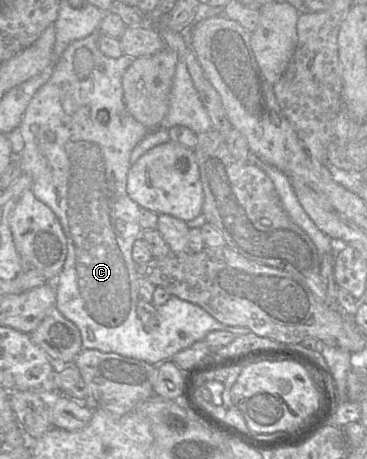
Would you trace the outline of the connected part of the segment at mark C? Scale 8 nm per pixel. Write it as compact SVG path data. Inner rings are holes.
M97 29L83 39L72 41L55 65L50 79L30 100L19 126L24 140L23 150L18 156L19 166L31 177L34 196L53 211L65 233L67 257L55 280L55 305L79 328L82 348L118 353L158 366L193 343L204 340L212 331L227 331L236 336L252 331L246 327L224 325L199 305L173 295L165 304L157 306L156 327L150 331L144 329L137 315L138 264L132 258L133 243L143 232L138 223L141 207L128 196L126 185L131 167L130 155L150 131L129 114L123 101L122 76L136 58L126 54L119 58L105 56L98 46L101 34ZM80 48L89 49L93 56L93 69L84 79L77 77L73 67L74 55ZM48 131L56 134L54 142L47 141Z

